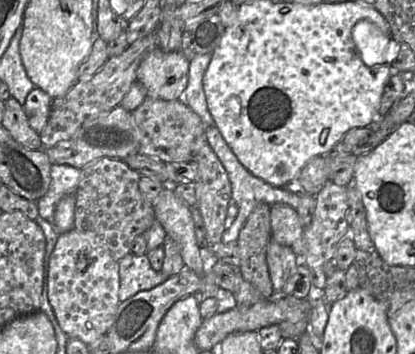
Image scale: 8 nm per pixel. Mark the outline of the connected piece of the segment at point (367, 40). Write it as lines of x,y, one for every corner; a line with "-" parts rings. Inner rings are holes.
361,20
352,29
352,40
363,63
367,66
384,65
386,50
391,39
374,23

